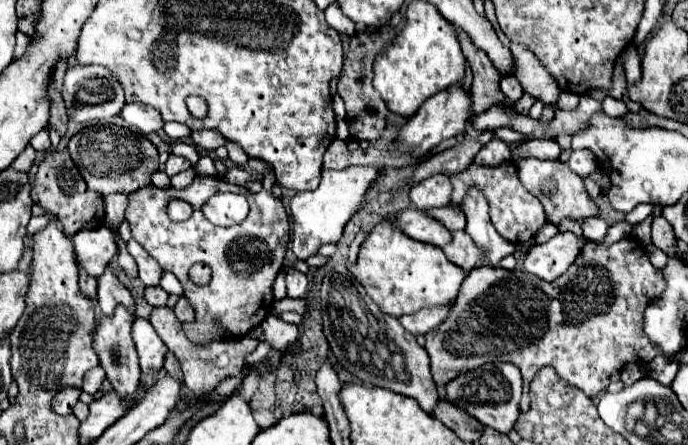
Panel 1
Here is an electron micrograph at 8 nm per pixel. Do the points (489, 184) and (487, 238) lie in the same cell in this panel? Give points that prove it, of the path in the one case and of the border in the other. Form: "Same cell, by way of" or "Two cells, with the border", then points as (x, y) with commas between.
Two cells, with the border (460, 206), (471, 187), (481, 189), (488, 201), (489, 215), (495, 229), (507, 241), (517, 244)

